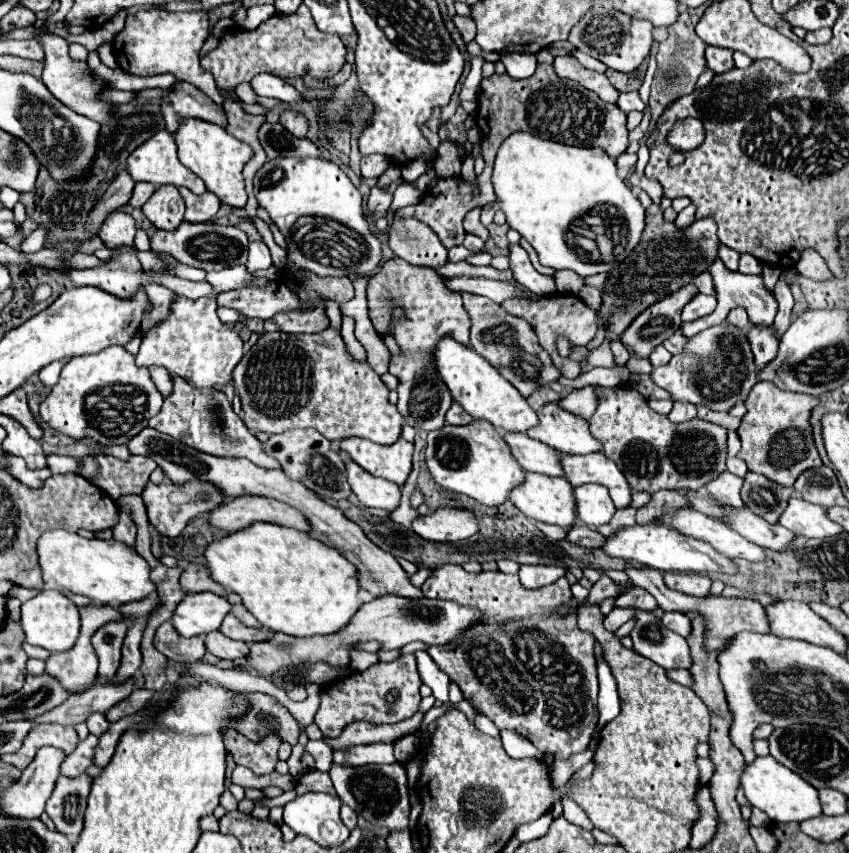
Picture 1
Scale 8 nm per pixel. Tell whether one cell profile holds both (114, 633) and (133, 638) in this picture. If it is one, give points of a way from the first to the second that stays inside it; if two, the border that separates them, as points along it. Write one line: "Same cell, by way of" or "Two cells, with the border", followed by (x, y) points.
Two cells, with the border (113, 683), (114, 678), (116, 678), (117, 676), (118, 668), (120, 667), (122, 661), (121, 649), (129, 625)

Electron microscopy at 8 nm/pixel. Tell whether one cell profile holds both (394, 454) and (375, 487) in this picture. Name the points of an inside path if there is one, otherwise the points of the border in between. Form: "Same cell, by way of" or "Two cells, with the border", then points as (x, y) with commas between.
Two cells, with the border (339, 451), (346, 452), (356, 464), (362, 466), (370, 474), (385, 478), (399, 485)

